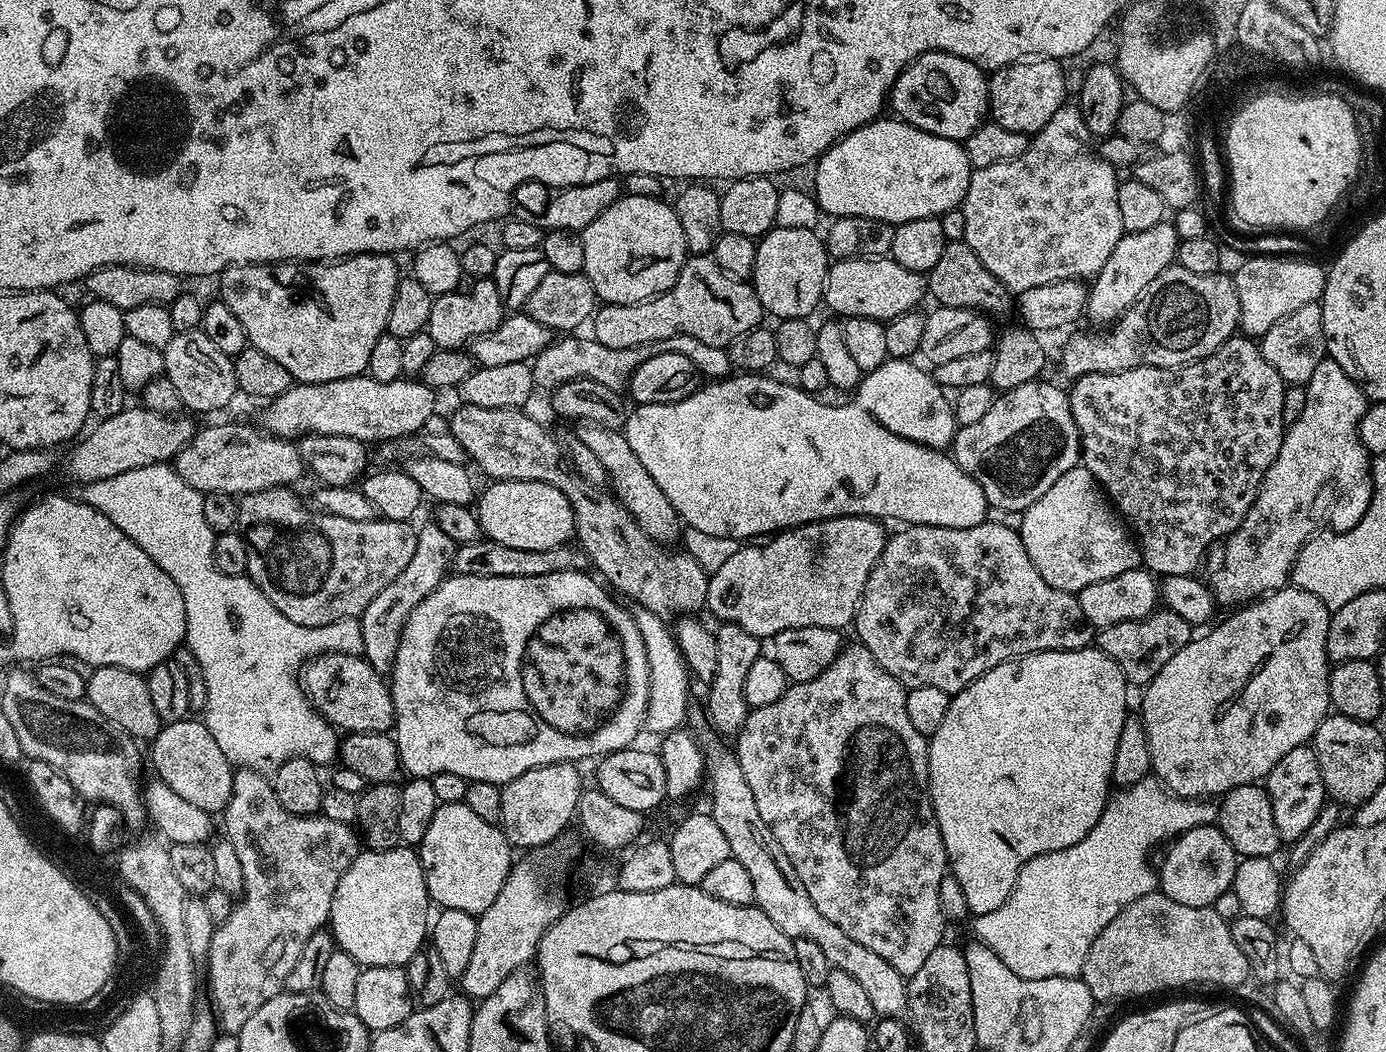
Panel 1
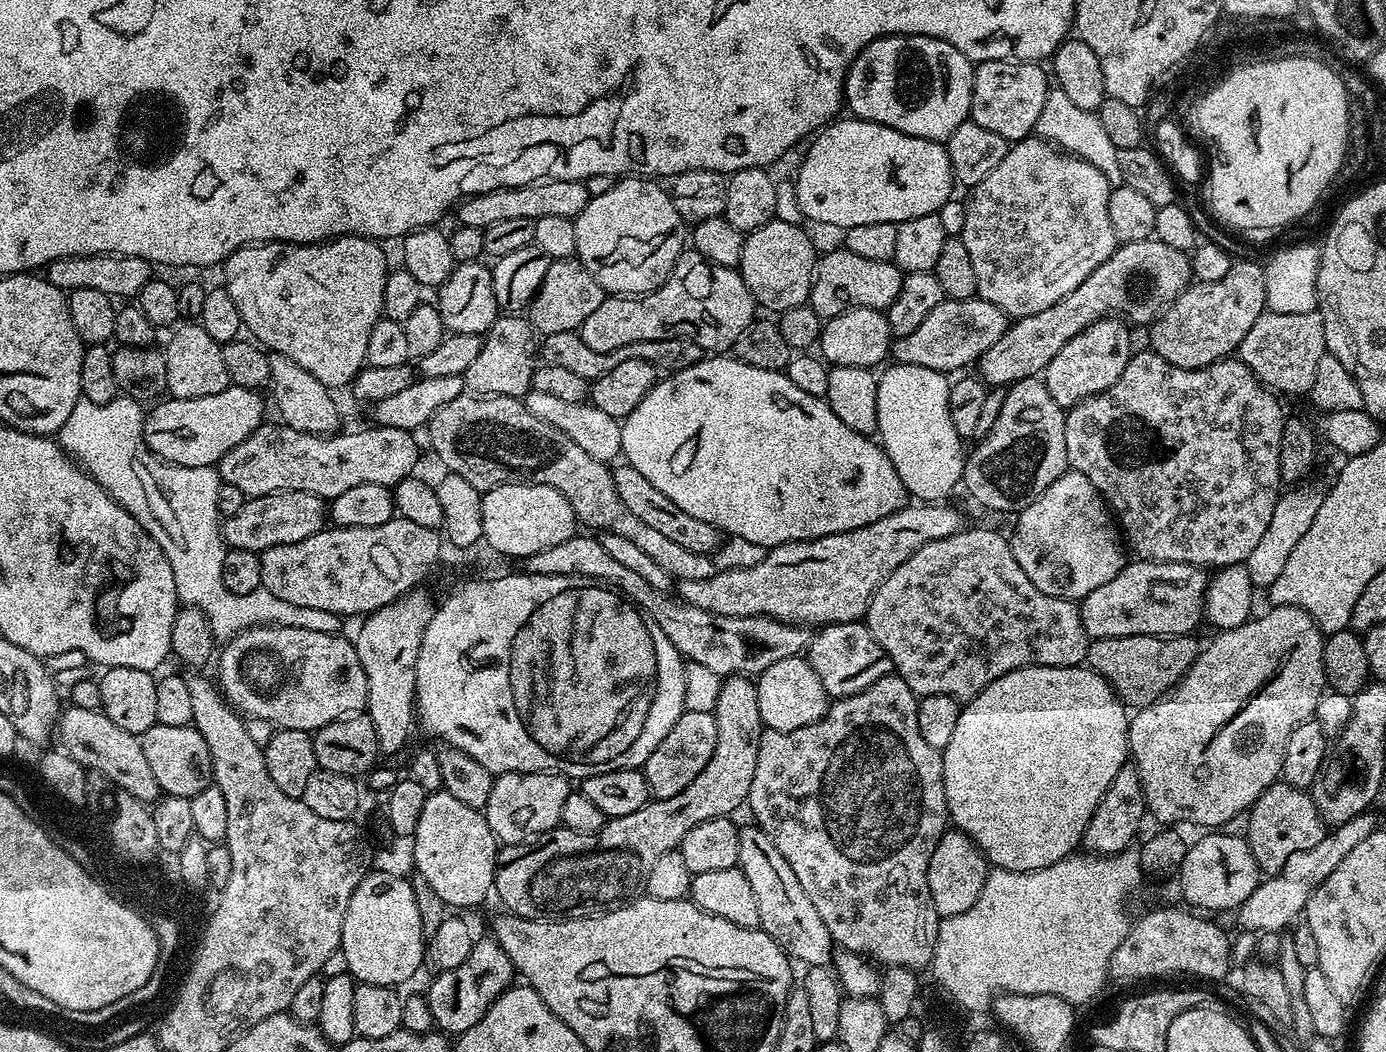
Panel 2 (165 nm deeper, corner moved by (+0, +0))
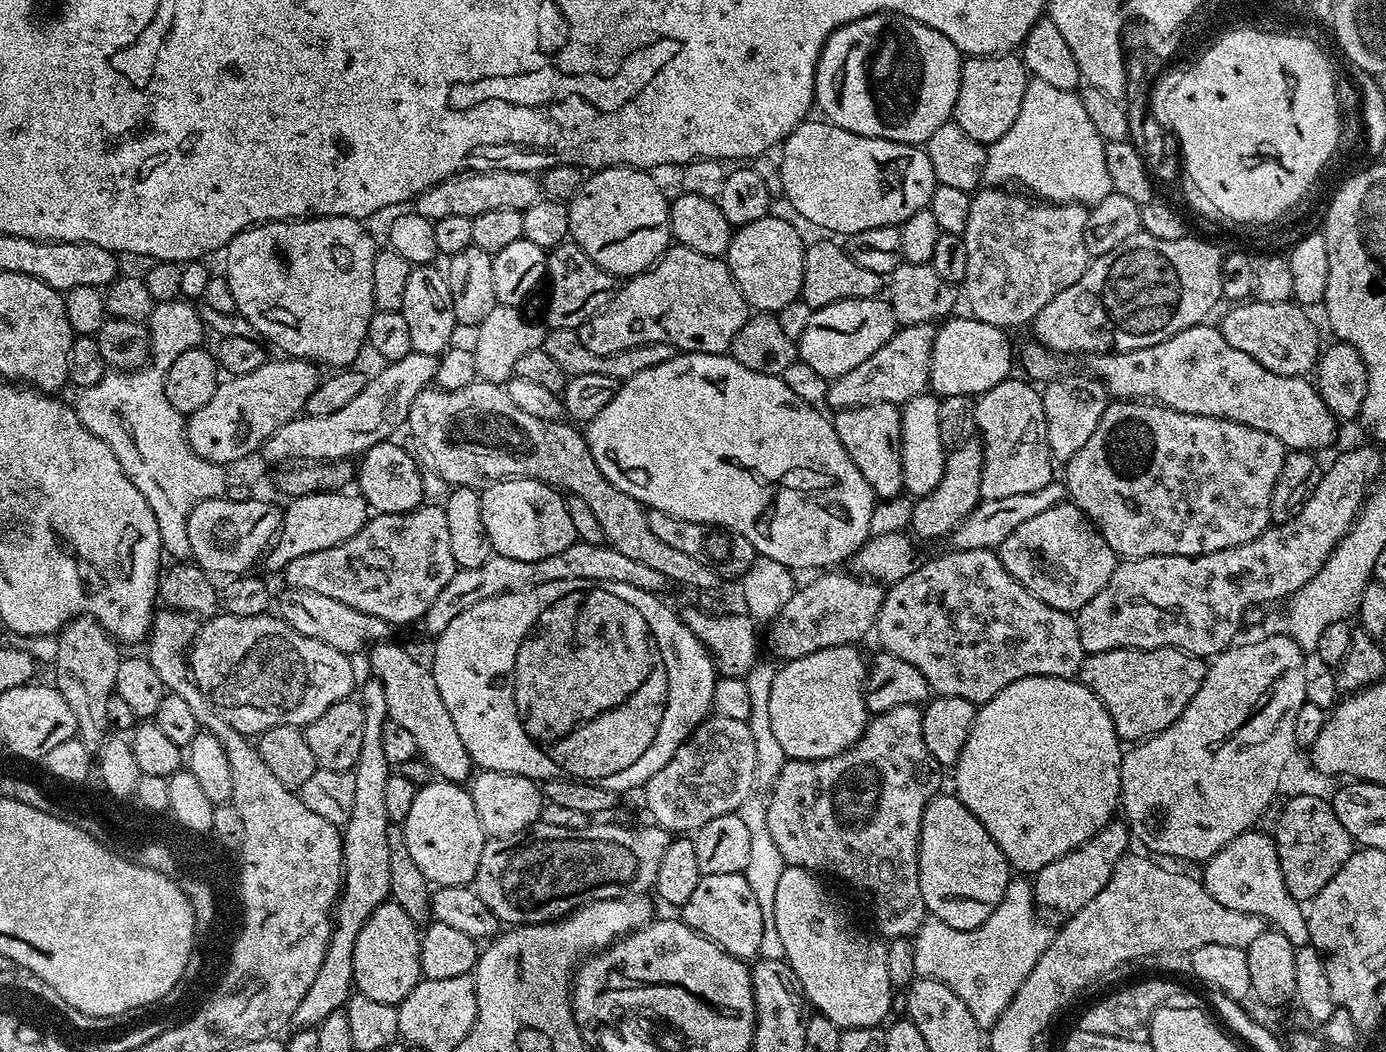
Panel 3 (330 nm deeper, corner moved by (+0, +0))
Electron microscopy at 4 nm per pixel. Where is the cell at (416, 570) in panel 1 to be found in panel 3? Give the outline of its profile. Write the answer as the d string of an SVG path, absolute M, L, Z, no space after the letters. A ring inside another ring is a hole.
M369 678L359 689L358 699L364 705L364 721L366 726L362 730L362 754L358 754L358 762L354 769L354 811L350 818L342 825L344 837L344 883L340 885L340 898L334 909L334 923L332 937L326 946L326 958L322 958L322 966L306 990L306 998L298 1002L294 1020L300 1026L315 1026L323 1022L326 1014L343 1009L347 1005L348 997L353 995L354 985L354 942L358 938L358 930L366 922L366 918L379 904L385 903L390 896L390 842L386 839L386 830L389 826L386 814L385 791L386 782L390 775L390 765L386 762L386 753L382 750L382 726L388 719L388 707L386 706L386 690L382 688L379 680Z

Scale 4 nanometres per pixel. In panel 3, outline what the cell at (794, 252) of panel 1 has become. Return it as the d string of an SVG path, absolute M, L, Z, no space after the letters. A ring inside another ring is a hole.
M769 214L758 218L758 222L736 228L726 253L728 268L749 309L773 314L780 312L782 306L790 306L790 302L800 296L806 247L806 240L800 237L799 230L776 215Z

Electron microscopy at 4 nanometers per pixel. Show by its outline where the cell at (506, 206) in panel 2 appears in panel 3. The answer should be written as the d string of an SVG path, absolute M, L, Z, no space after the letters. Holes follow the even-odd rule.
M497 168L495 172L469 171L467 174L457 174L450 180L438 182L432 188L427 188L414 201L414 211L422 214L422 218L430 221L450 218L450 214L477 216L486 214L486 210L518 210L524 212L534 202L542 199L542 189L539 179L530 172L515 172L505 168Z

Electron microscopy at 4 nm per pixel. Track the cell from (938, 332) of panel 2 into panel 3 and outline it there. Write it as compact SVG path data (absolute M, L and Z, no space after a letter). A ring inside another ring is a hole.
M936 324L897 327L896 333L890 338L890 342L886 342L886 346L882 346L882 350L874 350L874 354L870 354L866 362L854 366L854 370L835 377L829 383L827 407L839 410L878 402L903 406L908 400L923 393L928 388L936 330Z

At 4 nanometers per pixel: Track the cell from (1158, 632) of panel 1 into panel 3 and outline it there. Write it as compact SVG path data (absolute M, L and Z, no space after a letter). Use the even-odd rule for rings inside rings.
M1115 648L1105 652L1089 652L1080 667L1079 681L1106 706L1121 741L1139 742L1166 730L1186 710L1190 698L1198 694L1198 686L1208 673L1208 664L1201 657L1183 652L1181 648Z

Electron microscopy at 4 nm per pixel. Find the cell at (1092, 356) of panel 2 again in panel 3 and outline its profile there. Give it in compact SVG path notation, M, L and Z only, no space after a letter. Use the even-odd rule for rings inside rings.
M1057 375L1043 385L1046 434L1053 461L1066 462L1070 458L1074 458L1074 454L1078 454L1078 450L1082 450L1082 446L1086 444L1090 434L1094 434L1094 426L1098 426L1102 414L1108 409L1110 397L1104 381L1095 375L1087 375Z

